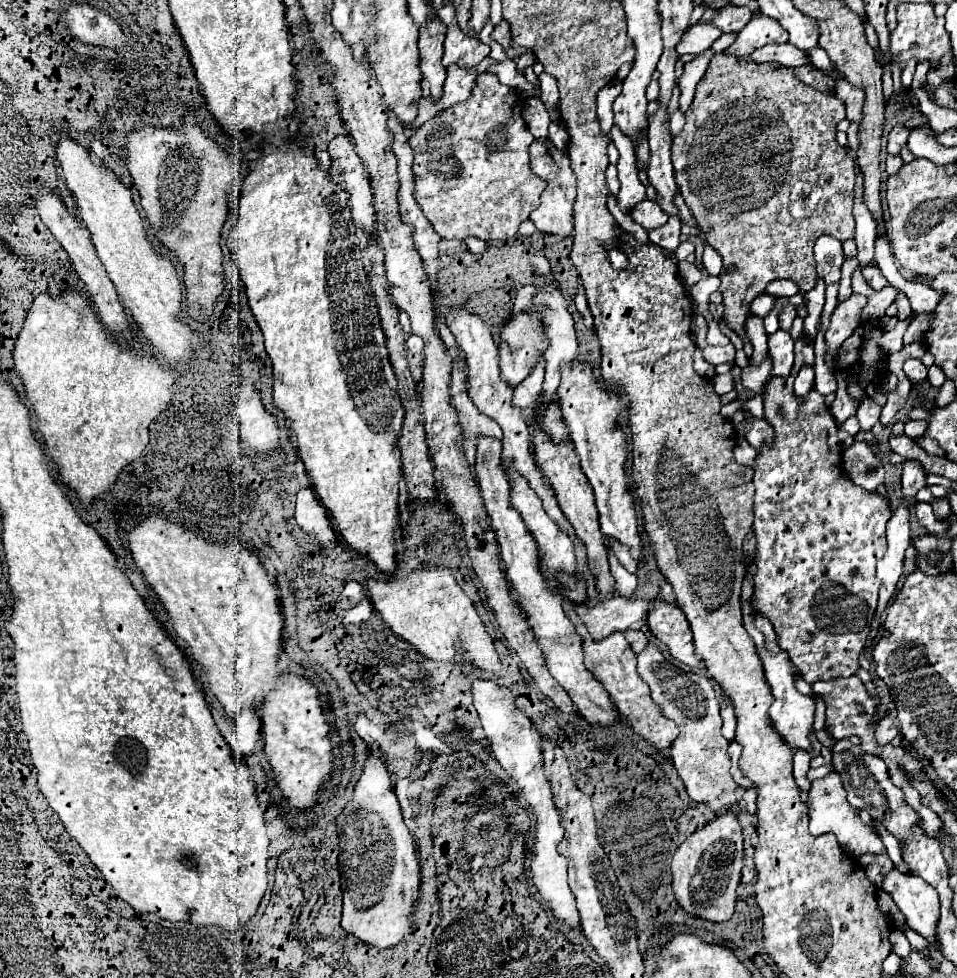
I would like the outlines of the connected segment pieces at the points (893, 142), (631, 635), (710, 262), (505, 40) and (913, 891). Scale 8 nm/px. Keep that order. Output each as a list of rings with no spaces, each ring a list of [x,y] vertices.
[[[902,124],[894,126],[888,134],[888,146],[886,146],[888,154],[892,154],[892,156],[900,154],[900,150],[906,146],[906,140],[908,140],[908,128],[904,128]]]
[[[627,629],[623,632],[623,635],[625,636],[626,640],[628,640],[630,646],[632,646],[635,654],[641,652],[648,643],[647,637],[642,631]]]
[[[708,244],[704,246],[702,260],[704,260],[704,266],[706,266],[708,274],[712,274],[712,276],[720,274],[720,270],[722,270],[722,258],[720,258],[720,254],[712,246],[708,246]]]
[[[502,20],[494,32],[492,32],[492,38],[502,46],[502,48],[508,48],[510,46],[510,28],[508,28],[508,22]]]
[[[892,868],[884,880],[882,890],[886,890],[900,912],[906,918],[906,924],[922,934],[928,940],[928,946],[934,946],[934,928],[938,922],[938,894],[936,890],[918,876],[904,874],[898,868]]]

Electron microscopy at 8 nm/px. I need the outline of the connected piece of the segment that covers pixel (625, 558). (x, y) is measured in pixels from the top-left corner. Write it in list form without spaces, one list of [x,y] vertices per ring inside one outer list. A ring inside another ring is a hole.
[[[604,538],[604,542],[606,542],[606,546],[616,554],[618,562],[620,562],[628,572],[636,572],[638,562],[632,558],[632,554],[630,554],[630,550],[626,550],[626,546],[622,546],[620,542],[614,542],[612,538]]]

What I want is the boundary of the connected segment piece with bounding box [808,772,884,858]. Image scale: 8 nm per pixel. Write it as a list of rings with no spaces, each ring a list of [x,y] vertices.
[[[830,772],[828,776],[812,782],[812,788],[808,792],[808,806],[810,806],[810,834],[814,834],[814,836],[826,834],[826,832],[836,834],[844,852],[848,852],[854,858],[862,852],[874,852],[874,854],[884,852],[882,840],[874,834],[872,828],[868,828],[860,822],[858,812],[848,804],[846,790],[844,790],[840,776],[836,772]]]

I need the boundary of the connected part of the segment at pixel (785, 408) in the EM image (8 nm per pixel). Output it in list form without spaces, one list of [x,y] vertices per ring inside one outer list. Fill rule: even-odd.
[[[818,278],[816,286],[808,292],[804,292],[804,306],[808,310],[806,318],[804,318],[804,334],[796,340],[794,350],[796,350],[796,360],[792,366],[792,372],[788,378],[770,378],[764,386],[764,420],[774,428],[774,442],[772,444],[762,444],[762,448],[758,450],[756,462],[754,462],[754,486],[756,486],[756,496],[754,496],[754,534],[756,534],[756,554],[754,554],[754,562],[758,566],[758,574],[756,574],[756,594],[754,594],[754,606],[758,612],[762,612],[774,626],[774,632],[778,636],[778,644],[782,650],[790,652],[790,658],[794,662],[794,666],[800,668],[800,674],[804,676],[806,682],[818,682],[818,680],[830,680],[830,678],[846,678],[852,676],[860,664],[858,664],[858,654],[866,644],[866,638],[870,634],[870,624],[876,612],[876,602],[878,602],[878,576],[876,576],[876,562],[882,558],[882,554],[886,552],[886,522],[892,518],[892,510],[888,504],[888,498],[878,494],[878,492],[868,492],[862,490],[860,486],[854,486],[854,482],[850,482],[850,478],[844,476],[842,470],[842,448],[838,444],[838,422],[834,420],[834,416],[830,414],[830,410],[824,404],[824,396],[820,392],[816,392],[816,388],[810,390],[808,398],[798,398],[792,390],[794,378],[798,374],[798,370],[802,366],[812,366],[814,364],[814,336],[818,332],[818,322],[820,322],[820,314],[822,314],[822,306],[824,306],[824,280]]]

